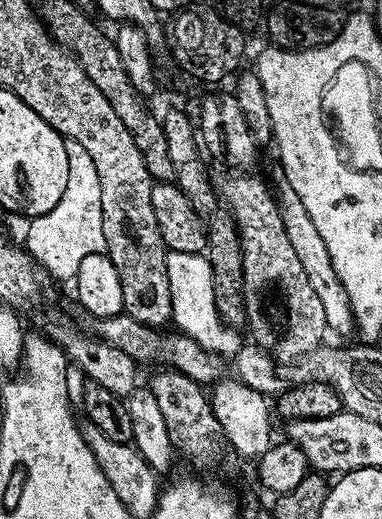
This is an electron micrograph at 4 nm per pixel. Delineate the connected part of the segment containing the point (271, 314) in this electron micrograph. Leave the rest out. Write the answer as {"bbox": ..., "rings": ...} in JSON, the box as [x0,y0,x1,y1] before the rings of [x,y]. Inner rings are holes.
{"bbox":[217,174,328,366],"rings":[[[255,174],[228,175],[231,177],[223,185],[220,183],[217,191],[222,203],[239,223],[239,241],[243,251],[243,305],[247,311],[246,327],[251,328],[250,339],[264,352],[268,352],[272,360],[287,366],[302,360],[324,343],[323,332],[328,331],[325,309],[321,307],[321,298],[317,298],[317,293],[313,291],[313,286],[301,267],[301,261],[285,234],[285,222],[281,222],[279,205],[268,181],[264,177],[263,181],[261,177],[251,175]]]}

